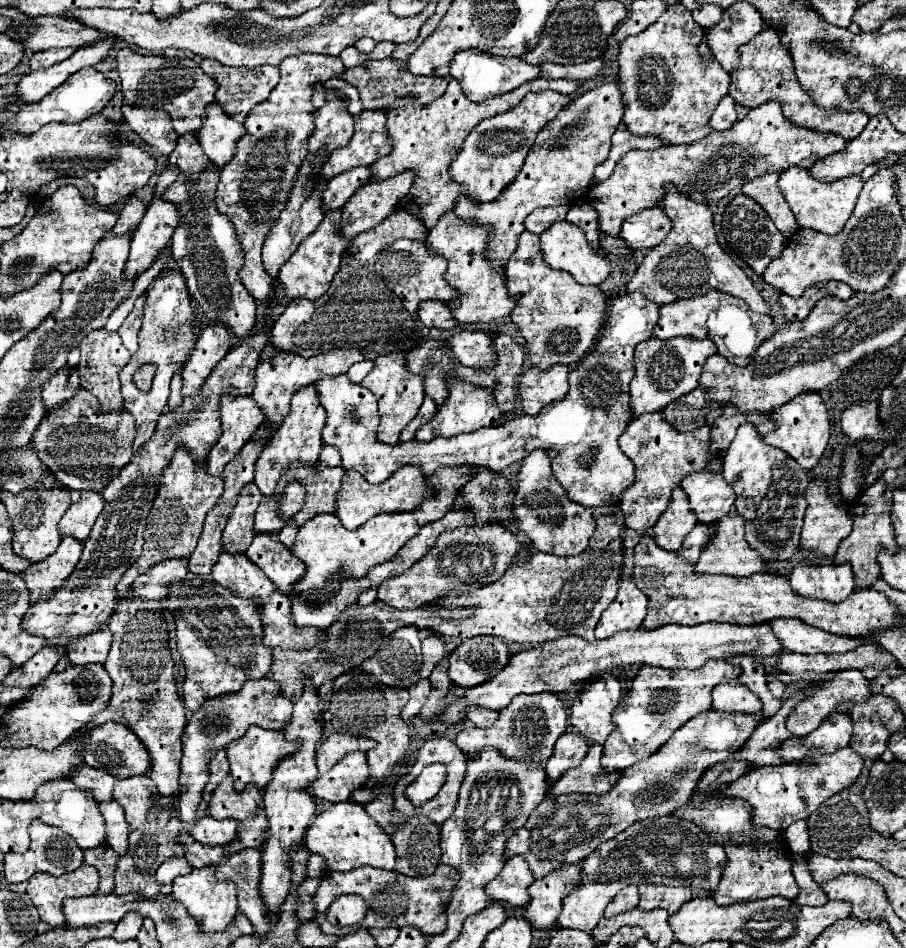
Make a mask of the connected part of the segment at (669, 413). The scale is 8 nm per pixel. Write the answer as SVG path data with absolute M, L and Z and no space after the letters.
M697 387L695 391L691 391L691 395L685 395L683 399L671 403L671 407L663 411L667 423L677 431L697 431L699 427L703 427L707 415L713 409L725 405L725 403L705 401L705 393L707 393L705 387Z

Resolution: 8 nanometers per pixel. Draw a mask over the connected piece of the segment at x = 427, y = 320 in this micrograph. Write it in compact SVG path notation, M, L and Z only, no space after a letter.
M423 301L419 305L417 317L425 327L435 327L435 329L455 327L455 321L451 319L451 311L447 311L447 305L443 301Z

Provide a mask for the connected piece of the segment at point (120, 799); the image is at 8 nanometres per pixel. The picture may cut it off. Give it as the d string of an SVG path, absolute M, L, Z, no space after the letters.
M137 775L129 779L117 779L113 787L113 799L125 809L125 821L129 827L143 827L151 805L159 799L155 783L147 775Z

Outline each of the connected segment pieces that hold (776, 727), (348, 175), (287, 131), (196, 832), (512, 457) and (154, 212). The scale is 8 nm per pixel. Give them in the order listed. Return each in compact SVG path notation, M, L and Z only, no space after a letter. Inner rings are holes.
M797 691L793 697L785 699L781 709L773 717L765 719L751 735L751 739L735 753L735 759L747 763L751 769L779 765L779 755L775 755L775 747L779 747L783 739L791 737L791 733L785 729L785 719L791 713L791 707L799 703L799 699L803 699L803 691Z
M359 167L355 171L345 171L343 175L337 175L329 181L327 189L321 193L321 205L323 211L337 211L341 209L347 199L359 189L359 185L367 179L369 167Z
M293 55L287 57L281 69L281 81L271 91L271 95L251 109L247 115L245 129L247 135L239 139L235 159L227 167L221 169L221 179L217 183L217 209L231 219L235 225L237 241L243 247L243 267L239 269L239 277L245 289L255 297L255 301L269 305L273 295L273 279L263 271L261 265L261 247L265 237L279 219L283 211L295 175L307 155L307 139L315 129L313 113L315 107L311 97L315 93L315 83L325 83L333 77L343 77L343 63L341 59L331 59L327 55Z
M203 817L199 821L193 823L191 827L191 837L197 839L203 845L227 845L235 839L237 835L237 823L233 819L211 819L211 817Z
M627 293L611 299L607 319L599 341L589 355L569 373L569 393L561 401L553 401L539 415L515 415L497 427L479 429L455 437L437 437L433 441L407 441L397 445L377 443L379 413L375 395L361 385L349 383L345 375L317 381L321 405L327 411L327 423L321 431L323 443L339 447L343 469L359 471L369 483L387 481L397 469L417 465L423 475L431 475L439 467L471 463L491 471L523 461L535 449L553 449L557 457L552 461L554 477L565 489L567 497L585 507L617 505L619 495L633 483L635 467L631 459L619 449L617 439L631 421L629 383L633 379L633 349L637 343L653 337L653 327L659 321L659 305L651 303L643 293ZM597 449L589 469L579 463L579 455Z
M167 167L167 169L159 175L157 195L155 195L153 203L147 207L145 217L141 219L141 223L139 223L137 231L133 233L133 239L131 239L131 251L129 251L129 259L127 259L127 267L125 267L125 269L127 269L127 271L125 271L127 279L137 279L141 273L145 273L147 267L151 267L151 265L157 261L157 257L167 249L167 245L169 245L169 241L171 241L171 235L173 235L175 225L177 225L177 221L179 221L179 209L177 209L173 203L165 203L165 201L161 199L161 193L163 193L163 191L167 189L167 185L171 185L175 179L177 179L177 171L171 169L171 167Z

